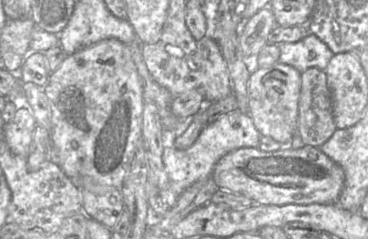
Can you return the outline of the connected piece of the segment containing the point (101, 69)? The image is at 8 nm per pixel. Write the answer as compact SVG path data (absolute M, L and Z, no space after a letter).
M110 38L82 48L71 55L67 55L60 67L50 74L48 83L43 90L47 96L51 111L51 142L55 150L56 163L60 165L64 173L78 188L81 178L90 178L101 185L112 186L121 191L135 157L137 143L142 137L142 113L144 107L143 82L138 74L129 47L117 39Z

